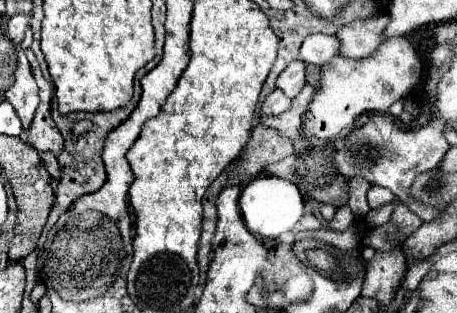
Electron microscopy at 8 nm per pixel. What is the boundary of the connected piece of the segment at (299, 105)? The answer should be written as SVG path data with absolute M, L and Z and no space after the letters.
M305 85L301 89L301 93L293 99L293 105L289 111L285 111L283 115L277 115L277 117L269 117L269 115L261 115L259 117L259 123L265 125L265 127L271 127L275 131L279 131L281 135L285 135L293 145L295 149L305 149L309 145L307 139L303 139L301 135L301 117L303 113L307 111L307 105L309 105L309 97L313 97L315 89L311 85Z

